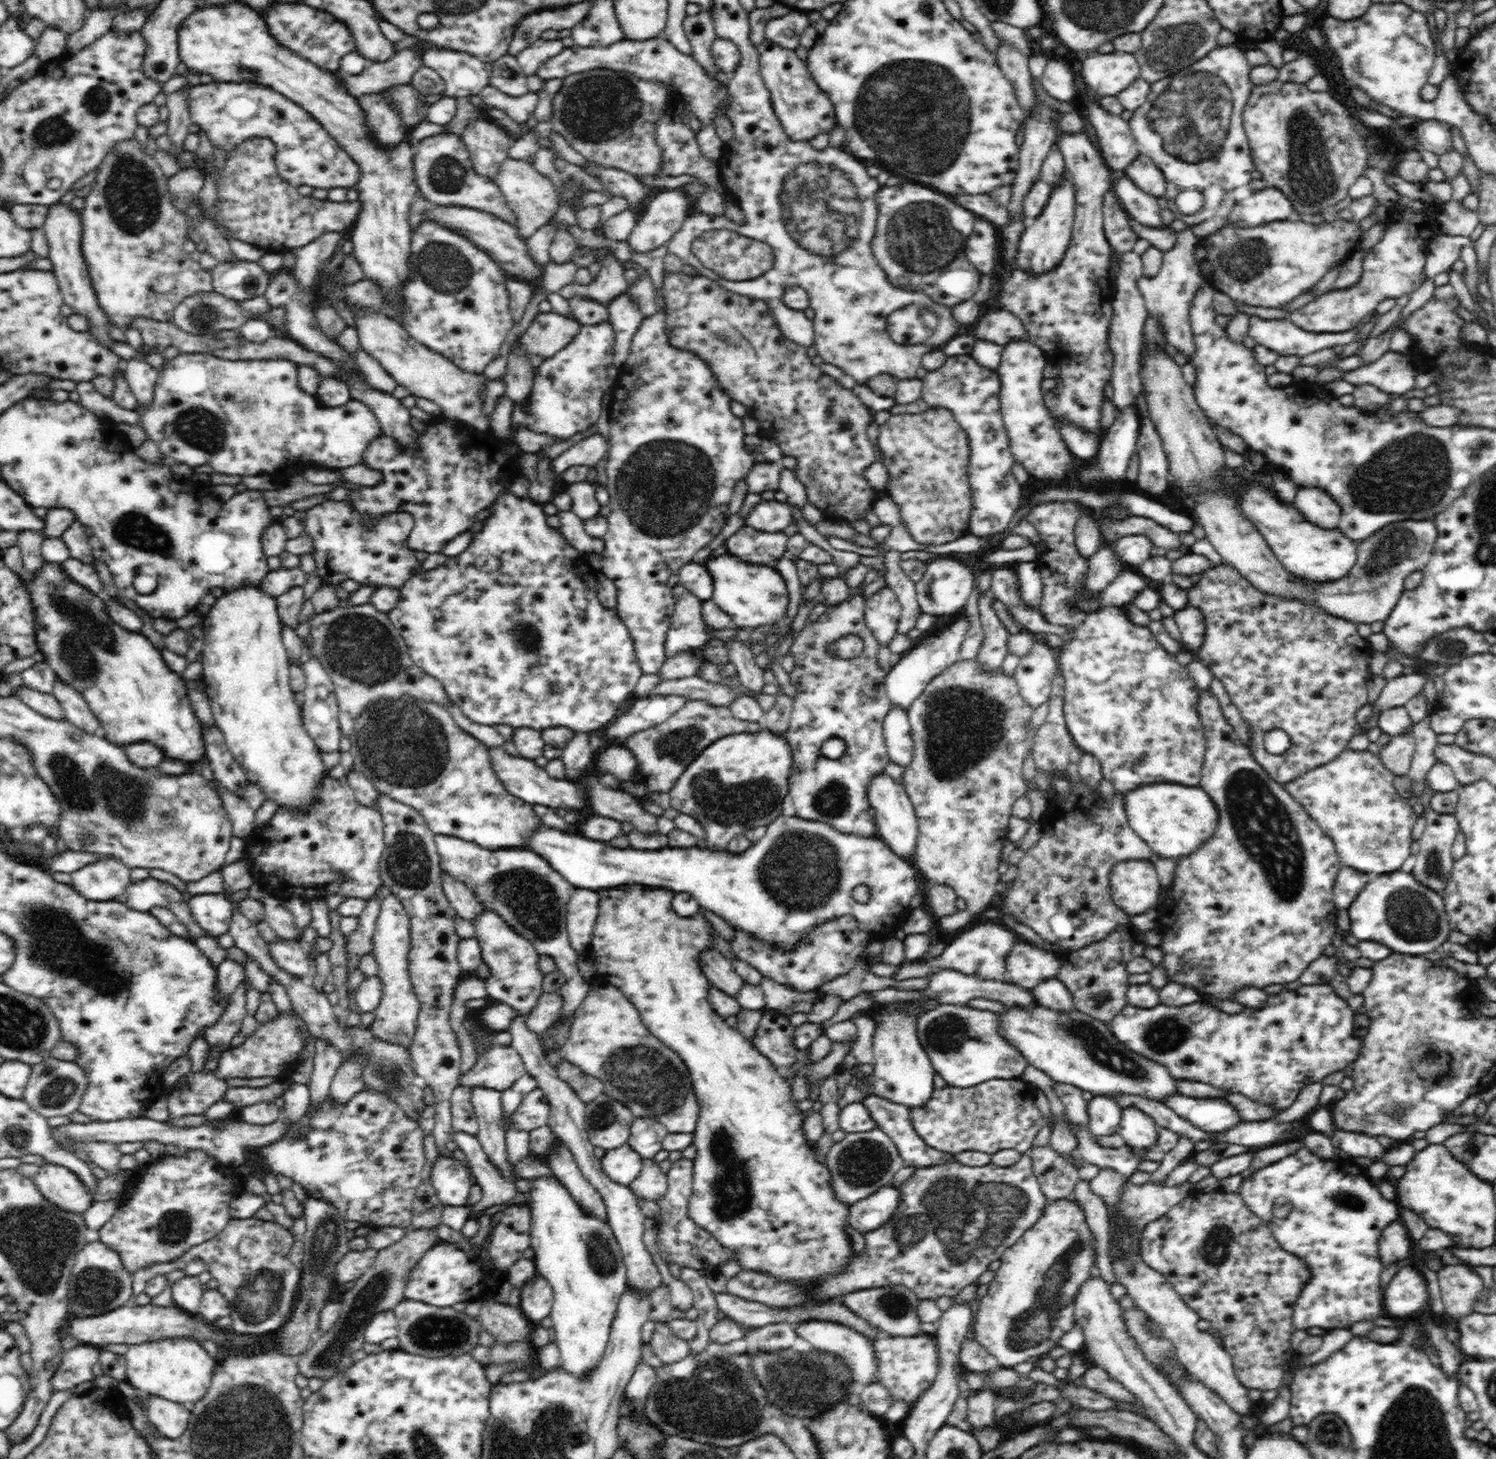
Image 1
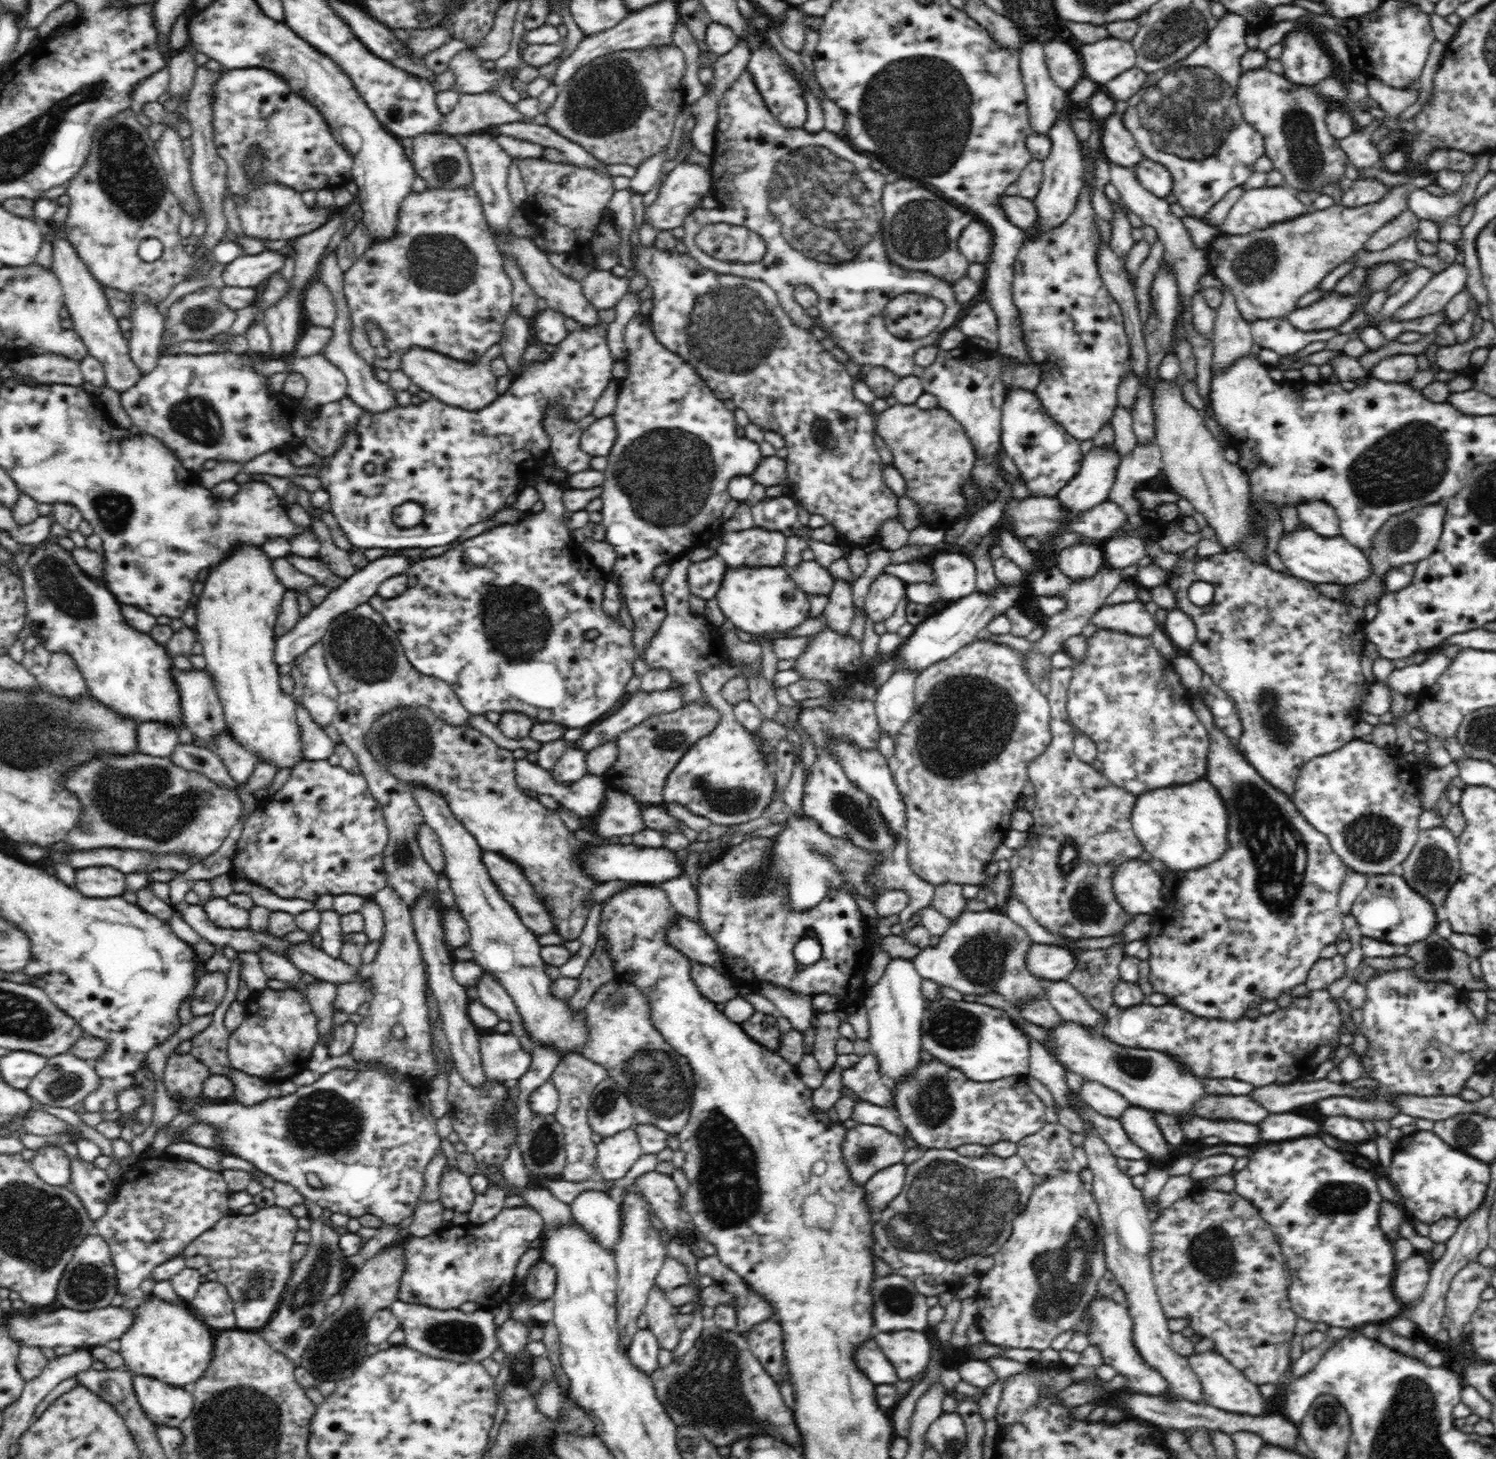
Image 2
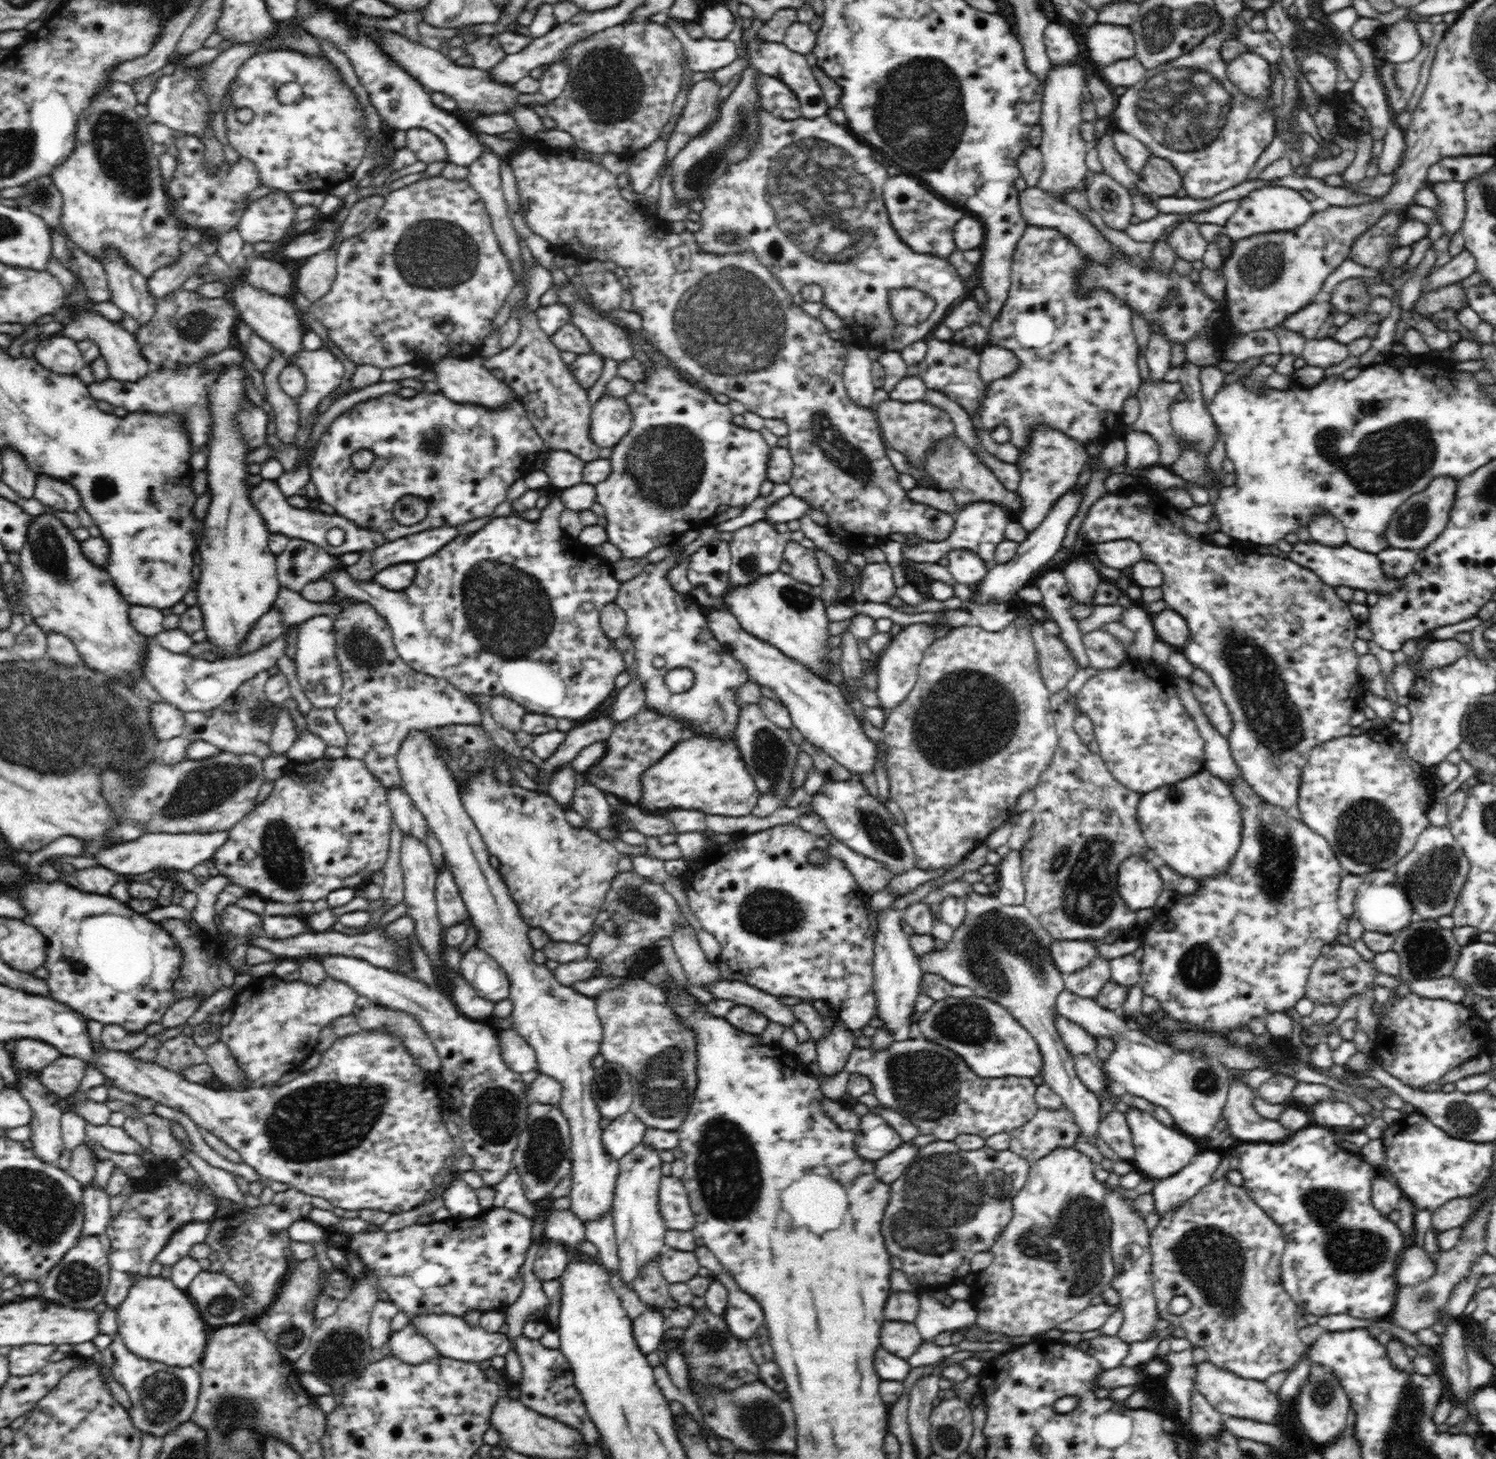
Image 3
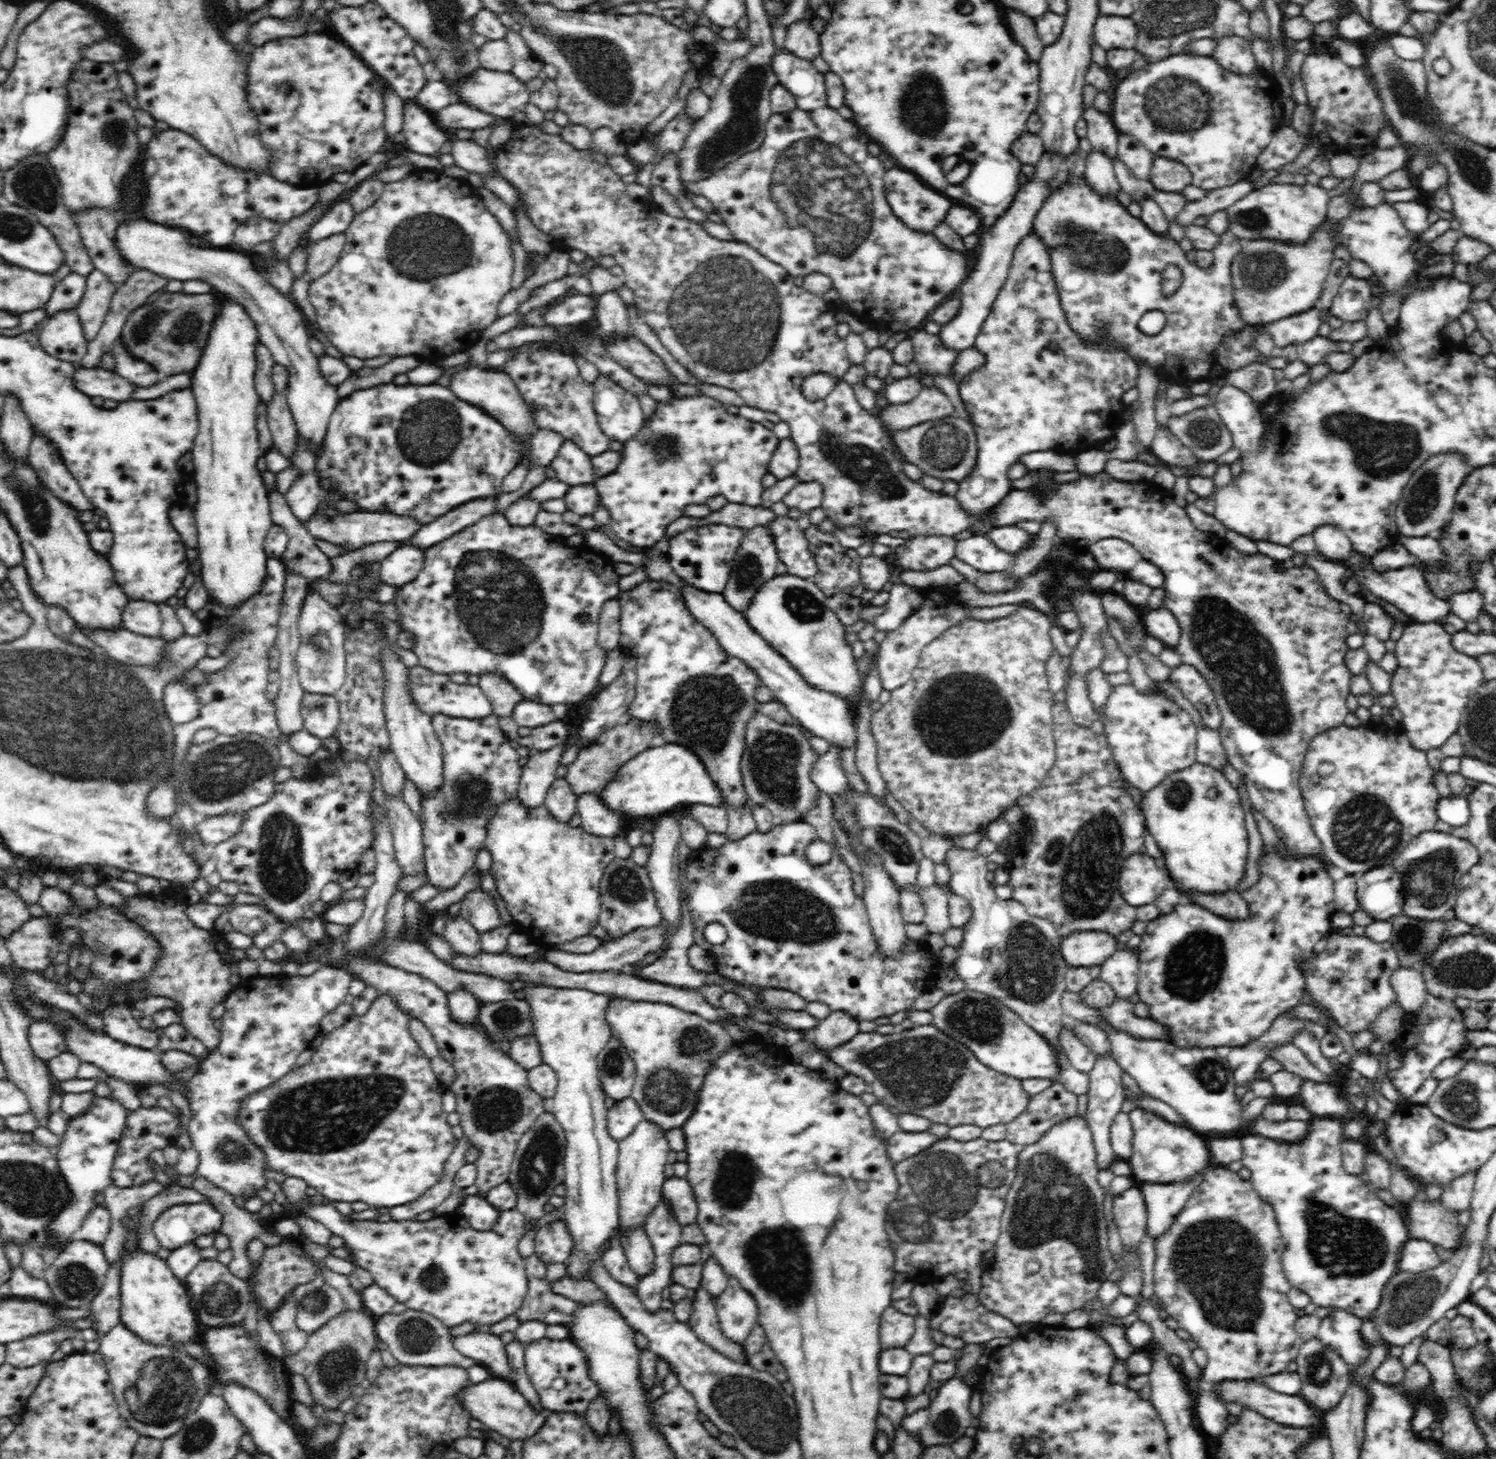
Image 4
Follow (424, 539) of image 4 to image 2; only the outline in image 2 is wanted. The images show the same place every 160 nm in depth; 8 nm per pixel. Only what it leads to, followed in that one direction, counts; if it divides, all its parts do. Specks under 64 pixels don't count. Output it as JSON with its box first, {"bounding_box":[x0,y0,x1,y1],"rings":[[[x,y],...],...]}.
{"bounding_box":[274,548,428,666],"rings":[[[396,548],[397,553],[393,555],[384,555],[372,562],[368,562],[366,566],[357,569],[350,578],[342,580],[339,587],[330,591],[330,594],[326,596],[324,602],[313,607],[306,616],[301,616],[298,624],[295,624],[290,632],[280,636],[276,640],[276,646],[274,646],[274,663],[280,666],[281,664],[292,663],[296,656],[304,654],[304,651],[308,650],[310,646],[314,646],[314,642],[318,642],[326,634],[329,622],[332,622],[340,614],[352,610],[361,604],[368,603],[368,600],[377,594],[378,587],[381,582],[392,576],[398,574],[407,574],[408,572],[408,560],[422,560],[422,554],[428,548]]]}

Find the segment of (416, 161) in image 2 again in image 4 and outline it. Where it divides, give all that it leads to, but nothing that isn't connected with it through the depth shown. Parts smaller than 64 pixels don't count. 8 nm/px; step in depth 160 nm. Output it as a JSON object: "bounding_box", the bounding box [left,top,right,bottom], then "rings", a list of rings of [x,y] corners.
{"bounding_box":[402,99,448,157],"rings":[[[414,99],[404,102],[402,131],[407,150],[430,157],[436,154],[448,139],[447,132],[444,129],[440,130],[427,110]]]}

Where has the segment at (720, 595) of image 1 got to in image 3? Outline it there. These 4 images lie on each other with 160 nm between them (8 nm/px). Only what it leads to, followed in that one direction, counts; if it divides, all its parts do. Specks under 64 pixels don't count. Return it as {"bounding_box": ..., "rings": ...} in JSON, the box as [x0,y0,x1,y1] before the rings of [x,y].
{"bounding_box":[724,571,831,672],"rings":[[[774,571],[746,586],[730,586],[724,597],[729,611],[746,632],[779,648],[787,657],[796,658],[798,663],[810,666],[812,670],[826,672],[830,668],[824,658],[828,654],[826,642],[831,634],[818,587],[808,586],[782,571]]]}

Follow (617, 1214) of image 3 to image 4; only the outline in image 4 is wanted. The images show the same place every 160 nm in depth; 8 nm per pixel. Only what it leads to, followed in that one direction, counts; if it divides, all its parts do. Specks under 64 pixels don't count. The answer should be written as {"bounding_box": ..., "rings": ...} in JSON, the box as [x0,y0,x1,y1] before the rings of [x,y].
{"bounding_box":[617,1120,671,1230],"rings":[[[642,1120],[624,1140],[620,1140],[620,1158],[617,1162],[617,1188],[621,1208],[621,1230],[628,1230],[632,1226],[644,1229],[647,1219],[653,1209],[663,1198],[661,1196],[664,1182],[664,1166],[668,1164],[668,1152],[671,1148],[661,1126]]]}

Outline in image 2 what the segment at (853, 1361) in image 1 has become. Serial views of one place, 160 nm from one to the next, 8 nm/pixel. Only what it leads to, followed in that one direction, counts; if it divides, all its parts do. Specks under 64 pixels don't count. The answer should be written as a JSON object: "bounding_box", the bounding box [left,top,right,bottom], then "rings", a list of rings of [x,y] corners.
{"bounding_box":[856,1339,898,1384],"rings":[[[874,1339],[864,1342],[856,1350],[856,1363],[866,1378],[874,1384],[894,1384],[898,1382],[895,1366],[888,1360]]]}

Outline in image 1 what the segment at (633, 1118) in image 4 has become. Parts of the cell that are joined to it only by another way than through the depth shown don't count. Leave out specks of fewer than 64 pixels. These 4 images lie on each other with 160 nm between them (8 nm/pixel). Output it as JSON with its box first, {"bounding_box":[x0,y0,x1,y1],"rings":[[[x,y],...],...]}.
{"bounding_box":[601,1143,644,1187],"rings":[[[626,1143],[622,1144],[620,1148],[606,1150],[605,1155],[601,1158],[601,1167],[612,1182],[629,1187],[640,1175],[643,1160],[644,1158]]]}

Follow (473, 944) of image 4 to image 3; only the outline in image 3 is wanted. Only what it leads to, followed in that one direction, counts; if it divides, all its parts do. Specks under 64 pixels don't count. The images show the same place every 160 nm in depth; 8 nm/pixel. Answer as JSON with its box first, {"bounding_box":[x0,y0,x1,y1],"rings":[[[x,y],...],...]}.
{"bounding_box":[460,945,509,1002],"rings":[[[473,945],[460,960],[462,976],[478,993],[490,1002],[509,998],[507,975],[501,966],[487,953]]]}

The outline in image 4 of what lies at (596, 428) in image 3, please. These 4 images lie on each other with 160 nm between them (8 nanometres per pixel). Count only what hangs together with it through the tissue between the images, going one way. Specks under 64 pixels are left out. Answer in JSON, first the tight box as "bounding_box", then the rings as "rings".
{"bounding_box":[593,374,644,441],"rings":[[[601,374],[593,382],[594,410],[602,432],[612,441],[627,441],[642,428],[644,412],[638,397]]]}

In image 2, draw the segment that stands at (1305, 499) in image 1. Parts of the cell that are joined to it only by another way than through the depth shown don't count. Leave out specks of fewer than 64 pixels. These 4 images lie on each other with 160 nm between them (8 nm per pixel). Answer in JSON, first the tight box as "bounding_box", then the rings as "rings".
{"bounding_box":[1296,500,1341,537],"rings":[[[1320,500],[1300,503],[1296,507],[1302,524],[1310,527],[1323,537],[1333,537],[1341,534],[1339,518],[1334,507]]]}

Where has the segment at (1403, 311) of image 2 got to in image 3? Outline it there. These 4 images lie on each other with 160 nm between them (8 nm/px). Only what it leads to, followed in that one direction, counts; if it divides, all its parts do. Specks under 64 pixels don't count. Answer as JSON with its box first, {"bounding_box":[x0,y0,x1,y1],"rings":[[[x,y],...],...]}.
{"bounding_box":[1423,248,1476,291],"rings":[[[1466,248],[1458,256],[1454,256],[1448,264],[1434,269],[1428,277],[1428,282],[1423,284],[1423,291],[1438,291],[1443,287],[1451,286],[1454,283],[1461,283],[1476,272],[1476,260],[1474,256],[1466,251]]]}

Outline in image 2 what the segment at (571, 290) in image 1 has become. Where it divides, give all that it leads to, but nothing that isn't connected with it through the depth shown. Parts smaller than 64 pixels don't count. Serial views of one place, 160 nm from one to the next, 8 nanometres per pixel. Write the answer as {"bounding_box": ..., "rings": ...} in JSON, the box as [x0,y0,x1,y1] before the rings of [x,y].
{"bounding_box":[579,268,629,310],"rings":[[[596,268],[579,284],[584,297],[600,310],[614,309],[618,301],[629,292],[629,282],[624,278]]]}

